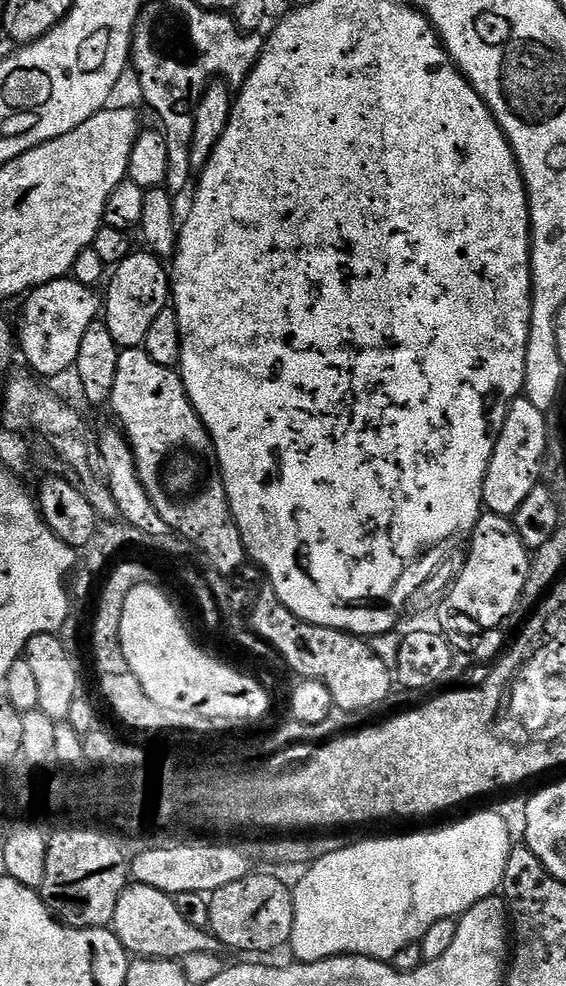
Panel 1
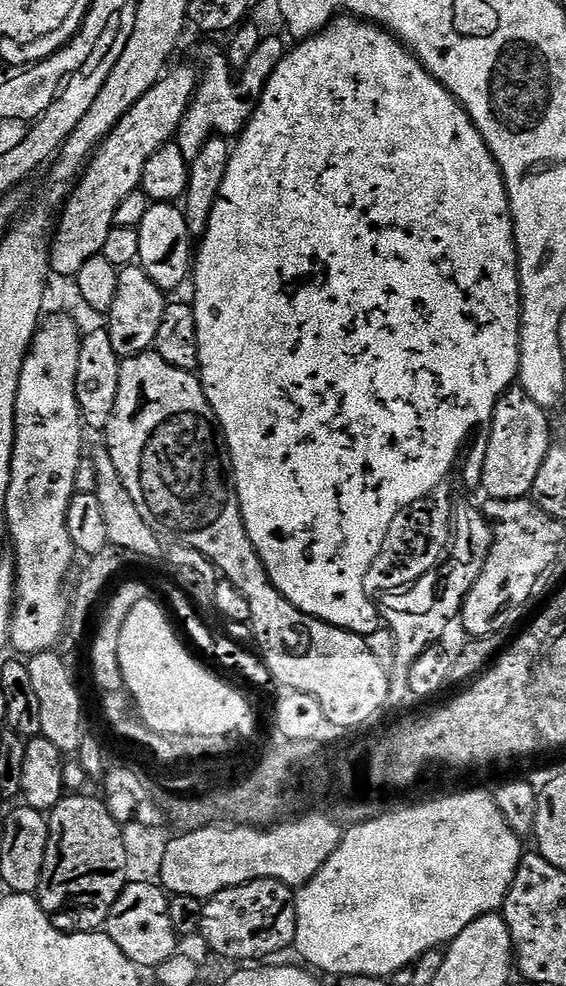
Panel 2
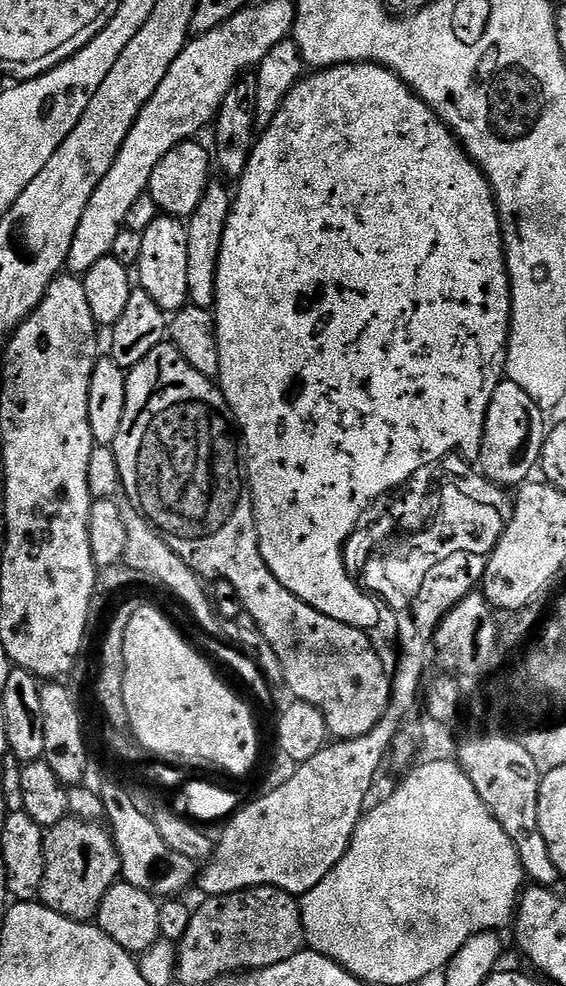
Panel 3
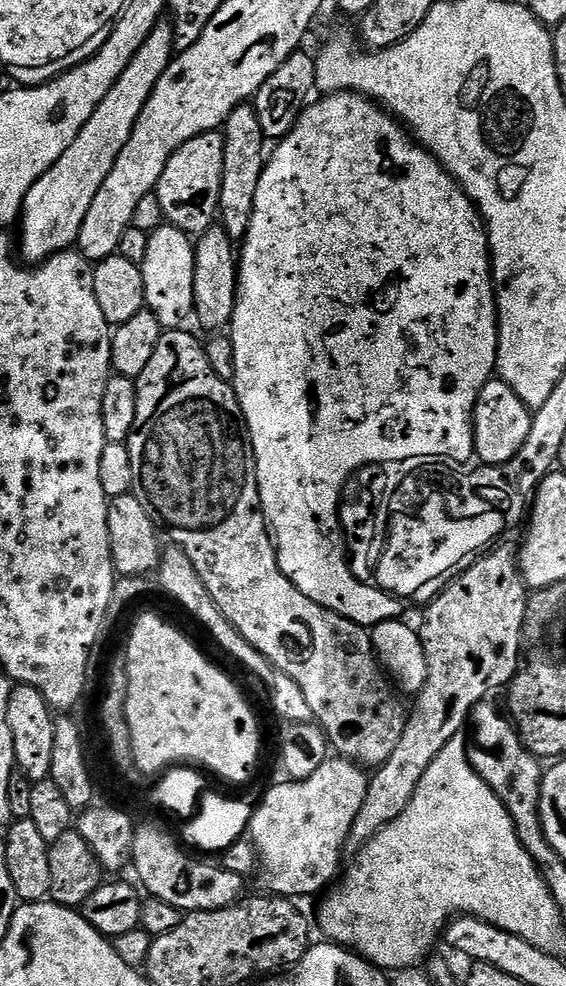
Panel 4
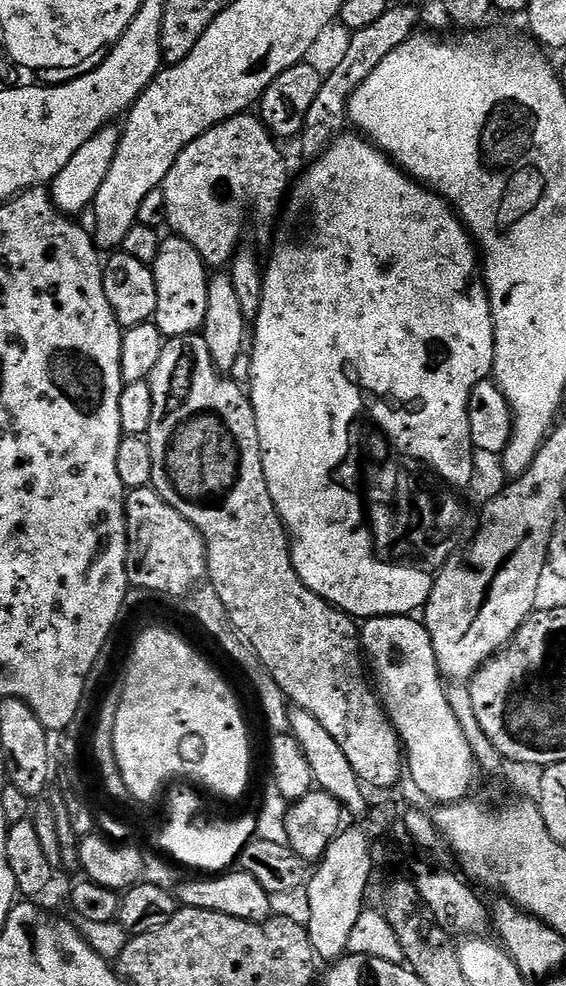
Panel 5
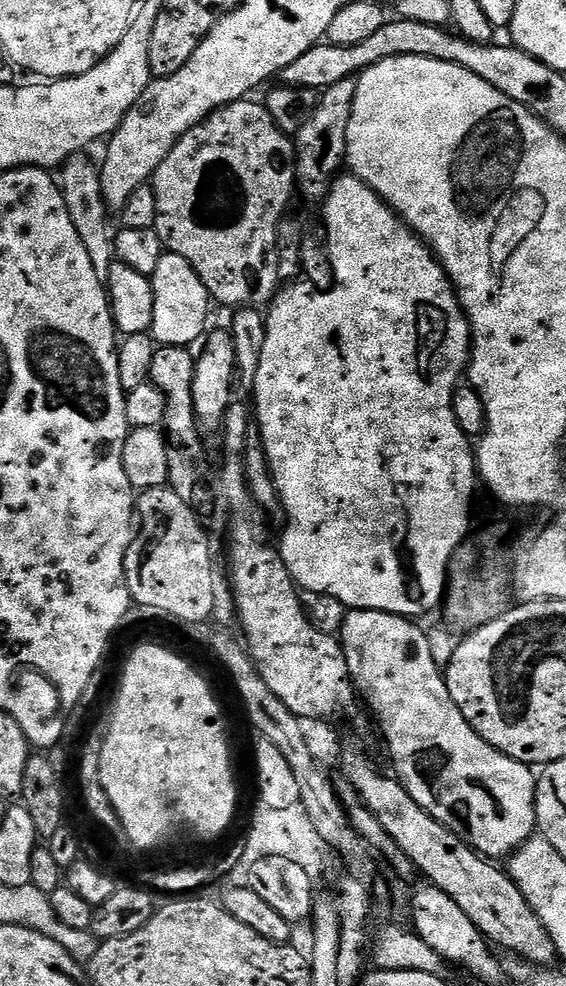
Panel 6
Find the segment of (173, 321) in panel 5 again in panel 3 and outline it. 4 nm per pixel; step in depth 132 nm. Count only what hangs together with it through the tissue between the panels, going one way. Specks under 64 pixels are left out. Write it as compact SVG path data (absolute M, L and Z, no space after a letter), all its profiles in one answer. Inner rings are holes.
M157 216L142 232L142 254L138 257L134 272L139 287L143 288L165 314L175 314L189 303L186 290L186 246L188 230L183 219L174 216Z

